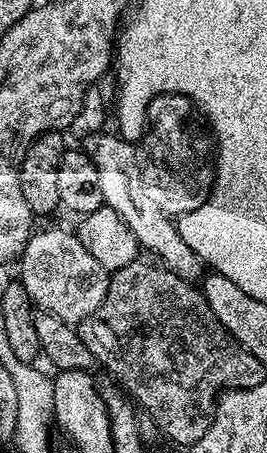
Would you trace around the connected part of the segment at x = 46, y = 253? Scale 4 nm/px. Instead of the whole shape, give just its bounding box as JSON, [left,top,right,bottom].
[20,229,110,323]

